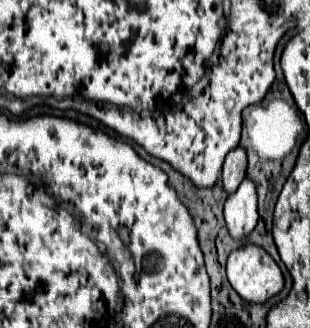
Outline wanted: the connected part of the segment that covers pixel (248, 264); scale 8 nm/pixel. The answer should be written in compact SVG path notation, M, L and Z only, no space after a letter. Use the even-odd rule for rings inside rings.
M246 245L228 257L228 281L248 303L266 303L284 287L284 277L276 261L258 245Z

